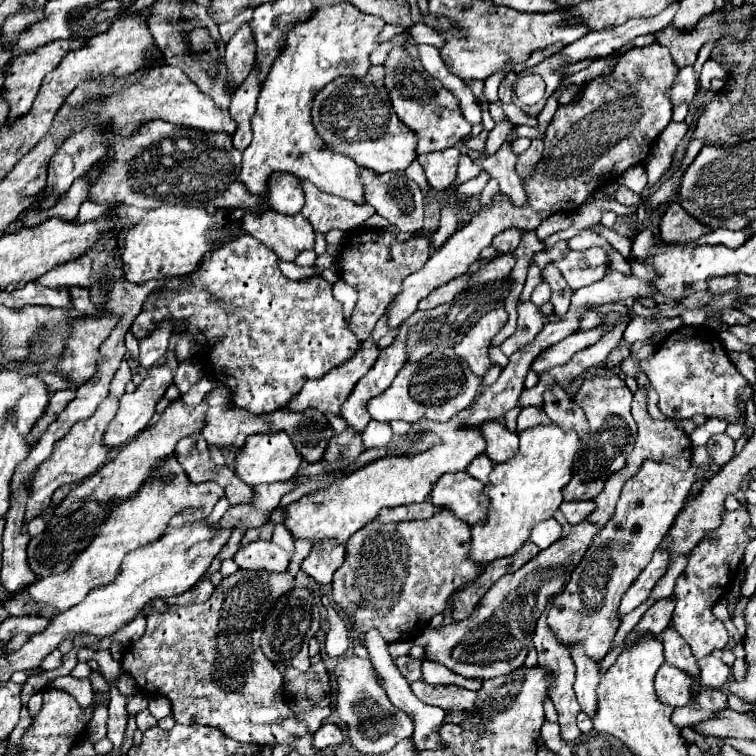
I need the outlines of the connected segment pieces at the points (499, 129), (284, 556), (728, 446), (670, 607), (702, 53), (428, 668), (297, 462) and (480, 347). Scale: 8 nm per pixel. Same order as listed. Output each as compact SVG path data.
M504 119L502 123L498 123L492 131L490 131L490 135L488 135L488 141L486 141L486 147L482 149L480 159L484 159L488 157L488 155L494 154L494 151L500 147L500 143L504 143L504 139L506 139L506 135L510 133L510 127L512 127L512 123L508 121L508 119Z
M250 541L236 551L234 561L240 569L284 571L290 563L290 555L272 541Z
M726 433L710 437L708 455L710 455L710 463L714 463L718 467L726 465L734 457L734 439L728 437Z
M674 595L656 601L656 603L644 613L644 617L642 617L640 623L634 627L634 631L628 635L628 639L624 641L624 645L634 641L634 637L636 637L634 633L636 633L636 631L638 631L638 633L652 633L652 635L658 637L658 635L662 633L662 629L666 629L666 627L670 625L670 615L672 615L672 611L674 611L674 605L676 605Z
M708 43L700 49L697 60L694 64L694 70L696 71L696 74L698 75L698 87L697 87L697 92L700 91L701 85L699 81L699 76L703 67L703 64L710 58L711 51L715 47L716 44L714 43Z
M424 661L422 665L422 679L426 683L438 683L438 685L458 685L458 687L466 687L472 691L480 689L480 681L478 679L466 679L462 675L452 673L448 667L440 665L440 663L432 663L432 661Z
M262 433L262 435L250 435L244 449L238 451L234 467L236 475L242 477L244 483L260 485L260 483L274 483L274 481L286 481L296 475L296 469L300 469L302 457L296 453L296 445L292 445L292 439L288 433Z
M498 305L494 311L486 313L472 329L470 333L454 347L456 355L472 369L476 377L484 377L486 371L490 369L490 359L488 359L488 347L494 335L500 333L504 323L508 321L508 313L502 305Z

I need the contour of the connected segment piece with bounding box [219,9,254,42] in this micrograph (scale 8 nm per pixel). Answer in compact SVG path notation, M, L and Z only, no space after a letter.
M246 9L245 12L237 15L232 20L220 24L219 33L221 35L221 39L224 39L224 42L228 42L228 39L231 39L234 33L236 33L244 23L251 20L253 11L254 9Z

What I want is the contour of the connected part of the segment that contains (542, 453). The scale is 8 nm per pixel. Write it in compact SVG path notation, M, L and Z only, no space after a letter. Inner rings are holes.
M548 423L520 433L520 451L490 473L490 485L484 491L490 497L488 521L472 527L472 561L486 565L498 557L512 555L524 545L530 535L528 531L538 521L554 517L562 503L562 487L572 479L576 453L578 433L574 429Z

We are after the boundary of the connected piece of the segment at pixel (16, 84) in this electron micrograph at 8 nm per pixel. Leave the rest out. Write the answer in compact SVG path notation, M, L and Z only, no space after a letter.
M58 41L58 49L54 47L54 51L52 45L44 45L32 53L22 53L20 57L12 59L2 93L4 99L10 103L10 121L30 111L32 101L42 87L42 79L46 77L46 73L56 69L66 51L74 49L72 45L82 47L84 41Z

